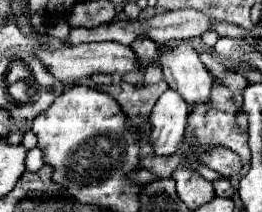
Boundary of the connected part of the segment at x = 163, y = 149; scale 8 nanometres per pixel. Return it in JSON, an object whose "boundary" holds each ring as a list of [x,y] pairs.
{"boundary":[[[174,89],[162,93],[150,115],[150,143],[154,155],[172,157],[178,153],[178,145],[184,137],[188,111],[190,107],[186,105],[186,101],[182,101],[180,93],[176,93]]]}

